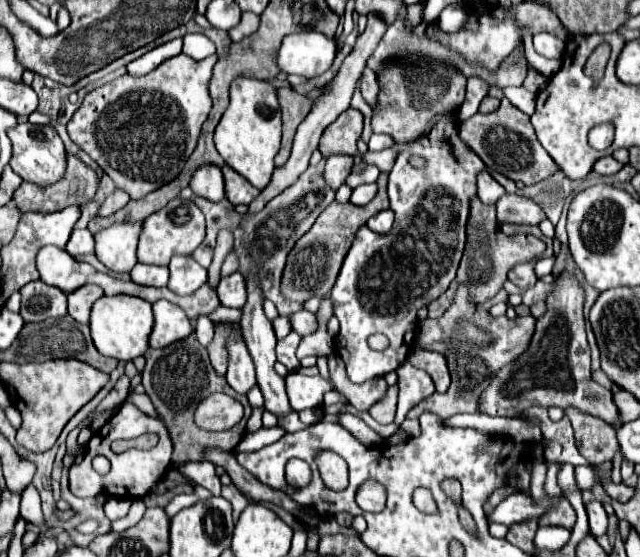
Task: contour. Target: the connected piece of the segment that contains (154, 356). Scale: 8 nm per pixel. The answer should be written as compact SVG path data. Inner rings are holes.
M192 332L184 340L178 340L170 346L166 346L166 348L160 348L160 350L148 348L144 358L146 358L146 368L142 372L142 386L144 386L146 394L150 396L152 404L156 406L158 418L170 430L170 436L172 436L172 442L174 442L174 454L172 454L172 464L174 466L178 466L180 462L204 460L202 452L208 446L222 448L222 450L234 450L238 446L238 442L246 434L246 420L250 416L248 398L240 396L240 394L234 394L234 390L230 390L226 378L218 378L214 374L214 368L210 366L210 360L208 360L208 352L196 340L196 332ZM212 392L226 392L244 406L244 418L236 424L236 428L224 430L224 432L206 432L206 430L196 426L194 408L198 406L198 402L202 398L206 398Z

